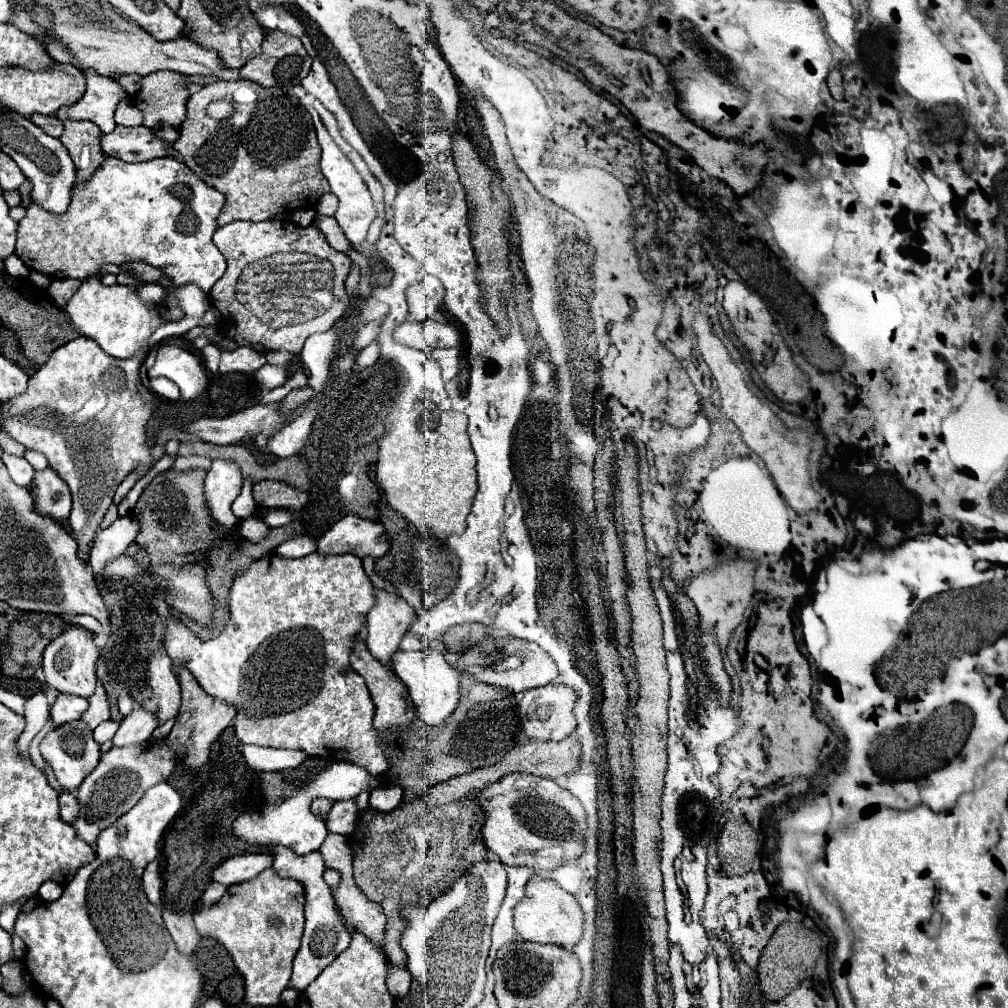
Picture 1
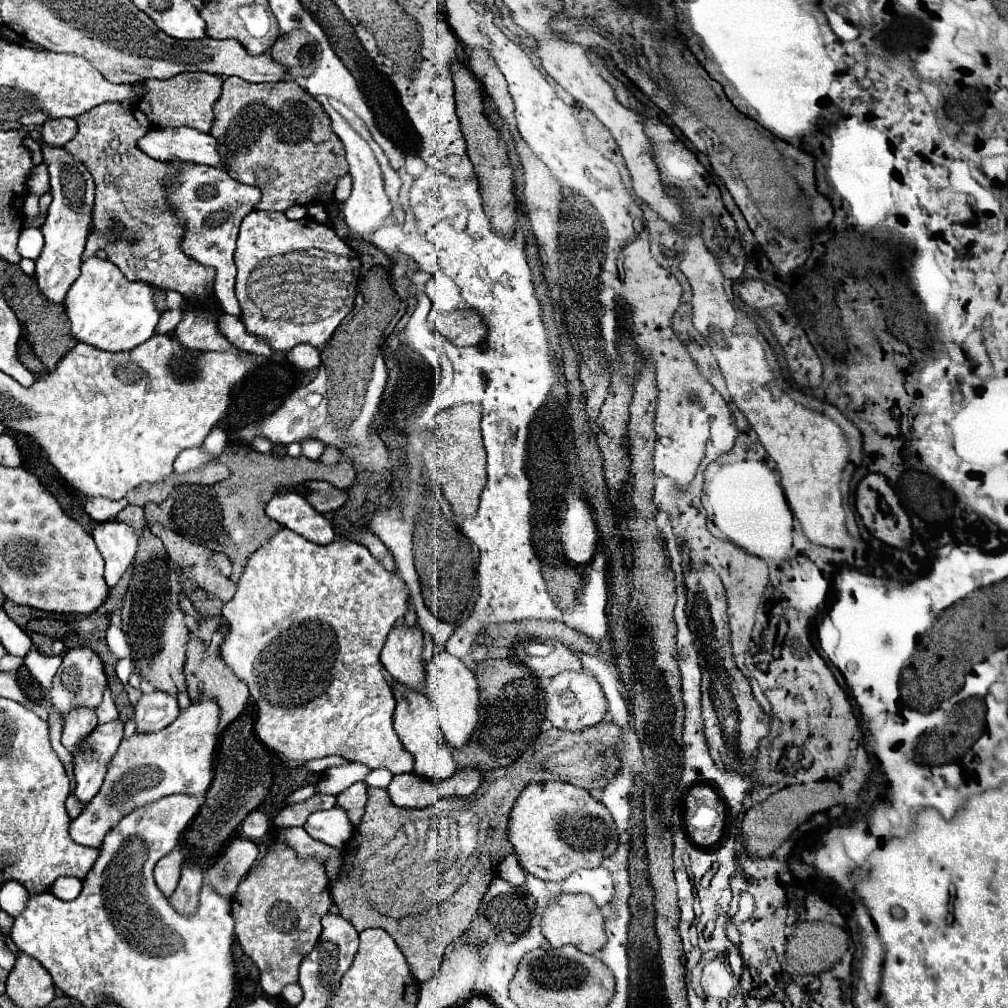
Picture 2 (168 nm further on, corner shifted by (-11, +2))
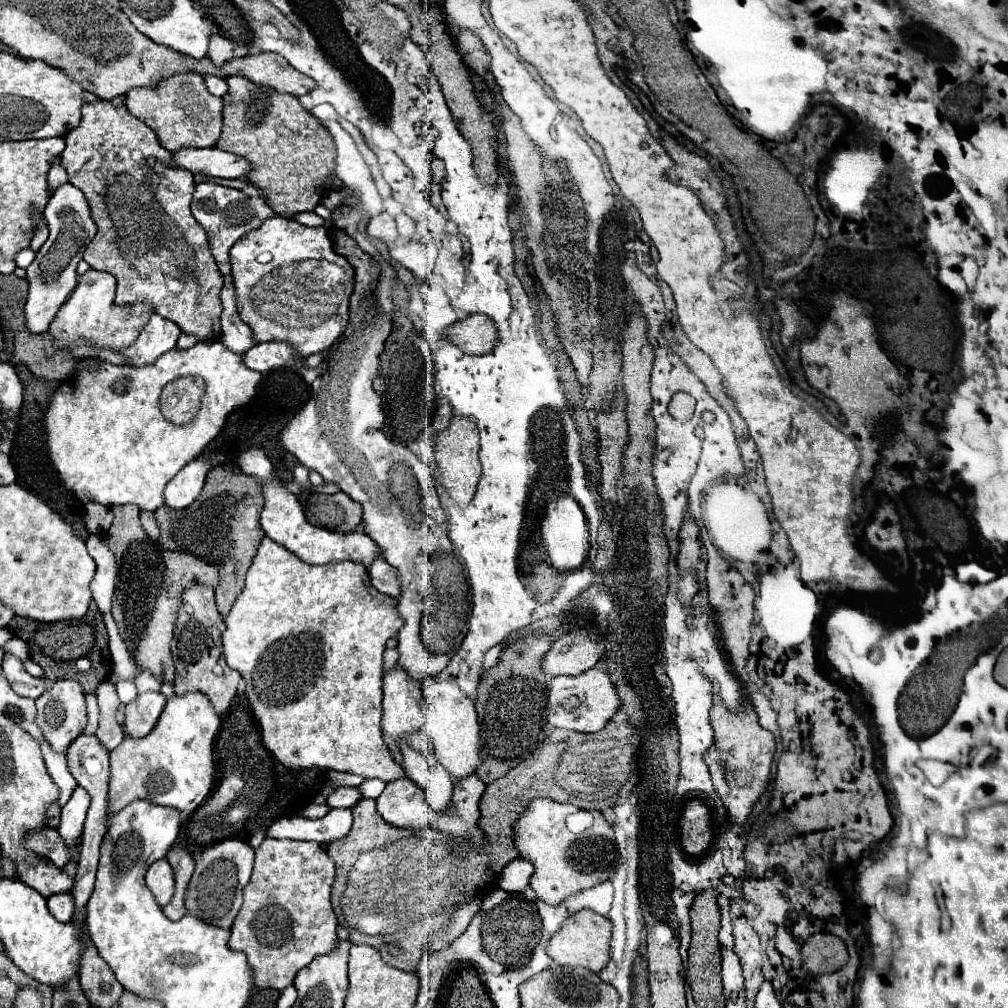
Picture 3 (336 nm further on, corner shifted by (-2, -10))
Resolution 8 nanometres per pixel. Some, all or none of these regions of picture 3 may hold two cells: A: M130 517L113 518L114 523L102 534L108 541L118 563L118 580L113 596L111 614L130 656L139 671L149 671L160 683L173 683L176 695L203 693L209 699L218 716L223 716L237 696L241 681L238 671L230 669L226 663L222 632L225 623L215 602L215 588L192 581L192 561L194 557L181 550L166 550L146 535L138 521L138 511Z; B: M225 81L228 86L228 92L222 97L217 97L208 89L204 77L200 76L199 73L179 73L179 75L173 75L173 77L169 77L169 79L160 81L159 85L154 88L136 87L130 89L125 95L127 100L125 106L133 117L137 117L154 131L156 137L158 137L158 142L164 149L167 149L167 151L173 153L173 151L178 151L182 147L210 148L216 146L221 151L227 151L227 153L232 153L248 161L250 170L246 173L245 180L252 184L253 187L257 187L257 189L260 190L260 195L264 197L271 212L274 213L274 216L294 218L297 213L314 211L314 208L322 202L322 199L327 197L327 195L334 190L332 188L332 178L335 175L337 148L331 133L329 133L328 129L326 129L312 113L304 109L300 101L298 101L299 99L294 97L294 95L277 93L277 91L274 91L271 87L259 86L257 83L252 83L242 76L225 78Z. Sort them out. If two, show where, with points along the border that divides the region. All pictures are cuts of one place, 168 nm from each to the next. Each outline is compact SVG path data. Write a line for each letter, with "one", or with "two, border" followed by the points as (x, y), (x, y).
A: two, border (192, 581), (183, 591), (172, 631), (170, 653), (174, 664), (173, 682)
B: two, border (222, 97), (221, 128), (215, 145)

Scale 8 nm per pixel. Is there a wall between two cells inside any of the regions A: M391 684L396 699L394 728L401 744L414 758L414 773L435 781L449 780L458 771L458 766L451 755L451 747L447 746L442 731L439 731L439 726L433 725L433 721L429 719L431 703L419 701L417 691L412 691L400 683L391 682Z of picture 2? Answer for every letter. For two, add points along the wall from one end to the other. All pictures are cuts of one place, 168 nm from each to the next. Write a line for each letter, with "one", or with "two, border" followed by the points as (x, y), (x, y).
A: one

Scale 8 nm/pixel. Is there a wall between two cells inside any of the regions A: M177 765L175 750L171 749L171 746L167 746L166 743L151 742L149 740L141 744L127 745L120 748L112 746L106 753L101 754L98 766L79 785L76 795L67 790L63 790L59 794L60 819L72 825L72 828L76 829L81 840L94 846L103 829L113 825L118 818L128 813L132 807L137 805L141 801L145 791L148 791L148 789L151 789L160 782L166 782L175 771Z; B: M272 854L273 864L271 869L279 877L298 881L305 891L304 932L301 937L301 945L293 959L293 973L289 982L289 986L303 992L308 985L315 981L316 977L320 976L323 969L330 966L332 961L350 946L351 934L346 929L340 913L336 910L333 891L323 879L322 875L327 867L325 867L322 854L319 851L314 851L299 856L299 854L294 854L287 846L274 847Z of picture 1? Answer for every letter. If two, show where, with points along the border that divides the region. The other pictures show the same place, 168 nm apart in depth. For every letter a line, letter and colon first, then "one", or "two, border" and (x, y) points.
A: two, border (76, 795), (79, 803), (79, 813), (72, 825)
B: one

